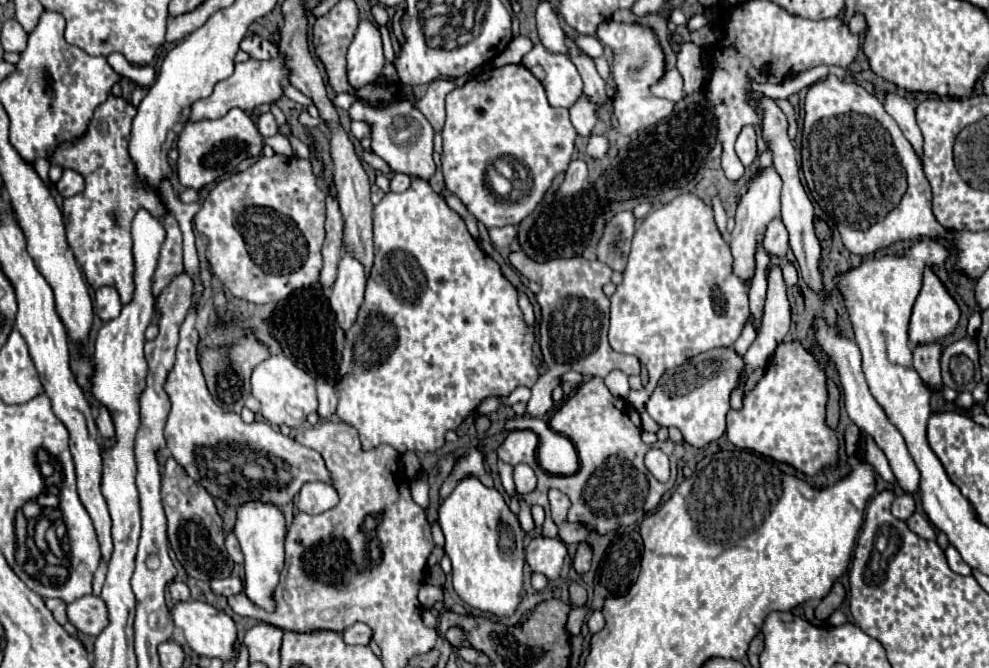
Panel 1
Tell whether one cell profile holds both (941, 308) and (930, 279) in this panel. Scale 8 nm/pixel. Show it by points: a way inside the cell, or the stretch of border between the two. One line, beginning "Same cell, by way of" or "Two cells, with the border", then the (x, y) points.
Same cell, by way of (942, 307)

